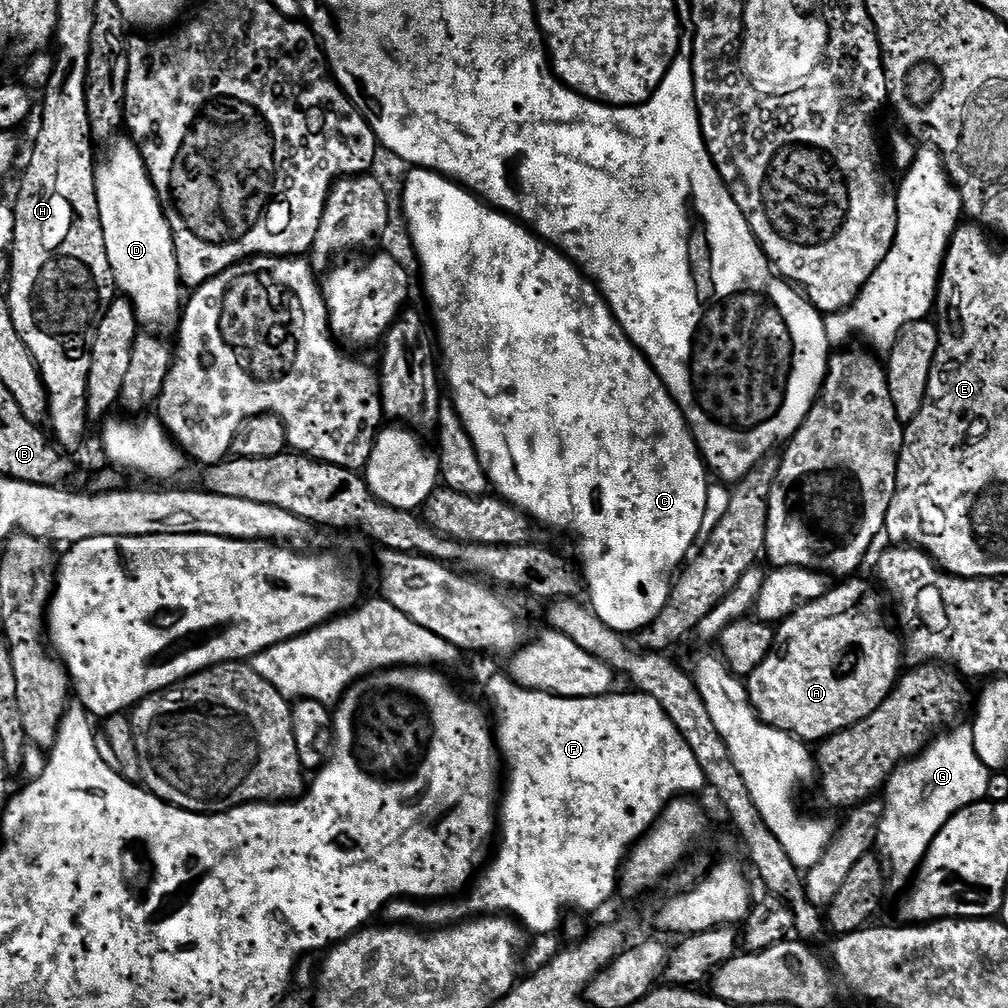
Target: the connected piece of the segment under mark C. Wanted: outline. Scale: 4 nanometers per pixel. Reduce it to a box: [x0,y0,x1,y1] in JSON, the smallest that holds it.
[404,168,710,634]

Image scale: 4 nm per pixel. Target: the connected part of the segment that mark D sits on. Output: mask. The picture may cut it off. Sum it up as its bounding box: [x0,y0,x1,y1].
[96,138,182,330]

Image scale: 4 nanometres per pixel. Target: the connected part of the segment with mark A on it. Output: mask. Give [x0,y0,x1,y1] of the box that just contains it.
[746,578,902,742]

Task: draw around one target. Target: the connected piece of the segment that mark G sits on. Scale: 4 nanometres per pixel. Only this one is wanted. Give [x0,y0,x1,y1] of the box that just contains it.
[878,727,990,885]

